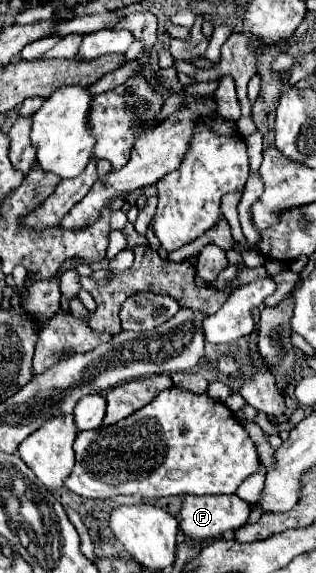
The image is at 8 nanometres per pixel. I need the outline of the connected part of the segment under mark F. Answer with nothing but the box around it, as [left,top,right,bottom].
[179,495,249,543]

